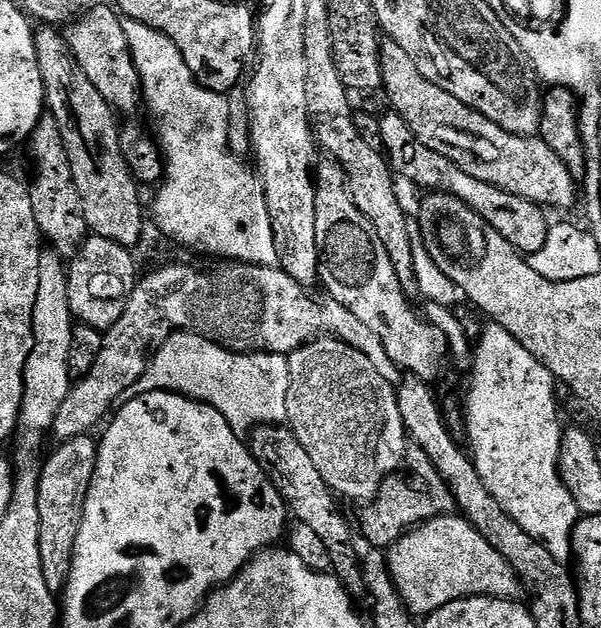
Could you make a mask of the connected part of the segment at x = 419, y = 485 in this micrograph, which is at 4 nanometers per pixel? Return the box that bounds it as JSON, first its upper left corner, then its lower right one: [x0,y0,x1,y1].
[359,449,456,549]

